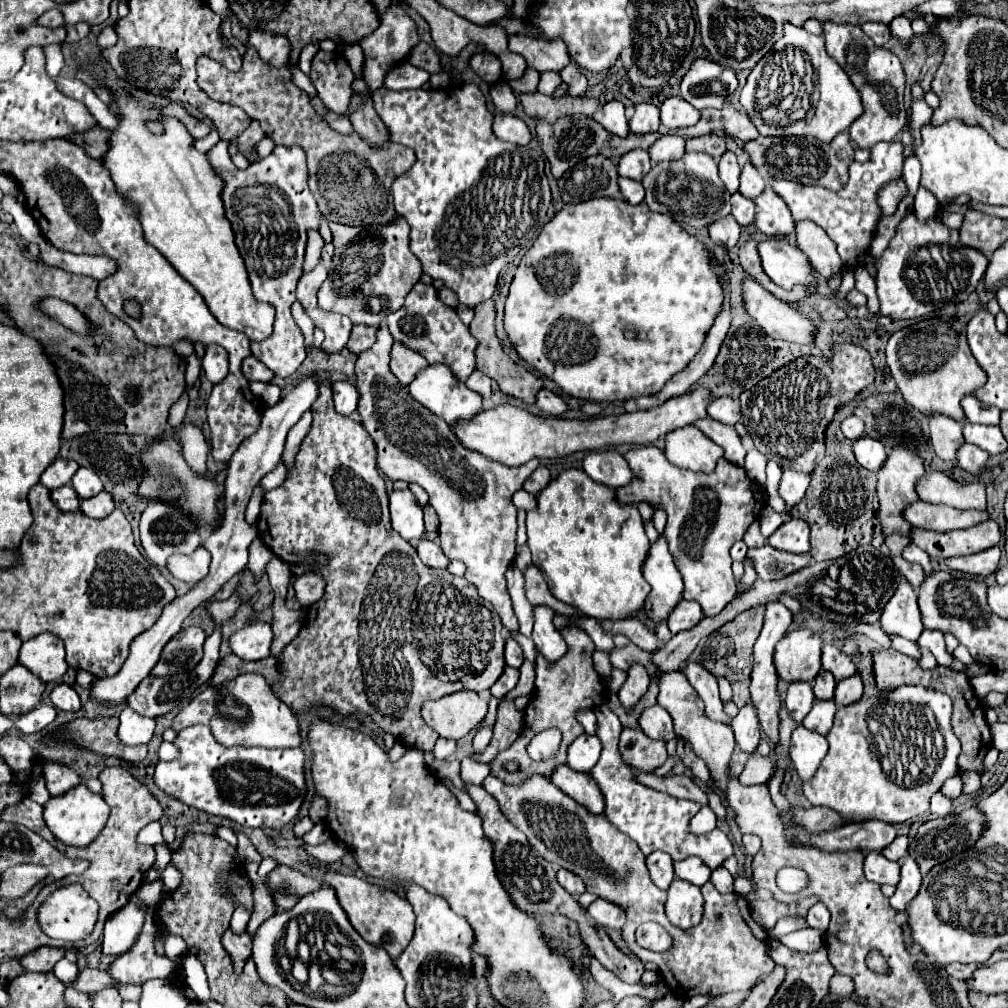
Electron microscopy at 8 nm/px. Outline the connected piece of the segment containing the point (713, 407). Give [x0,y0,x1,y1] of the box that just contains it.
[708,397,740,425]

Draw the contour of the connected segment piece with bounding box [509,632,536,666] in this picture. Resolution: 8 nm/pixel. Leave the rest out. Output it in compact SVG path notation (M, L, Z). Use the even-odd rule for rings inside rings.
M509 632L509 635L515 639L523 648L524 658L536 665L536 649L532 638L525 637L520 632Z

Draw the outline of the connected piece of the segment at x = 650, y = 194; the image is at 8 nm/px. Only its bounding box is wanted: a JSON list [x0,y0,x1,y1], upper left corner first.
[642,153,730,227]

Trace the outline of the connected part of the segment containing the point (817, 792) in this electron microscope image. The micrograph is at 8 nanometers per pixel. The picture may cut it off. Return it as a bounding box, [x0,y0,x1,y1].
[802,685,960,825]

